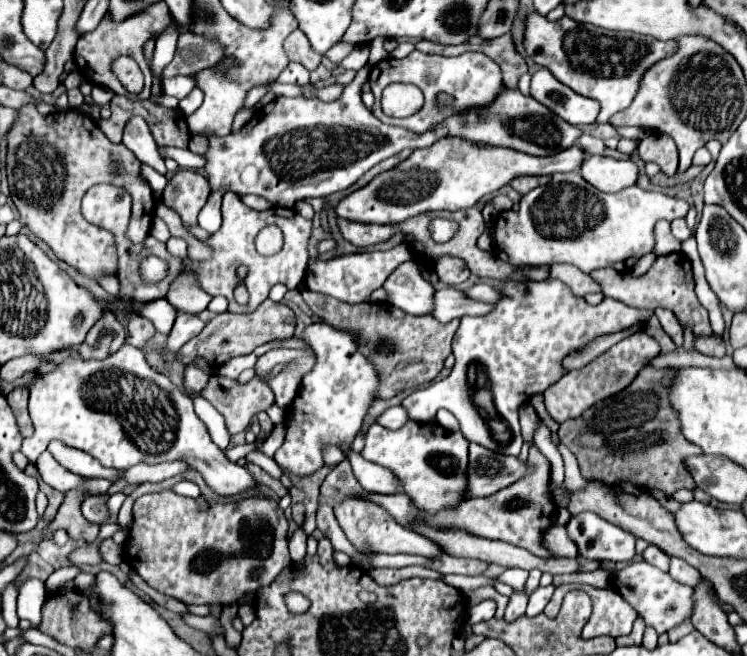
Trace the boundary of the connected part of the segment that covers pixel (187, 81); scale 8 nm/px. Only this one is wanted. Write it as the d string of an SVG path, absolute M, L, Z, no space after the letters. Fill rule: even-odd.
M173 76L163 80L163 92L169 96L175 96L177 100L183 100L193 88L195 88L193 76Z

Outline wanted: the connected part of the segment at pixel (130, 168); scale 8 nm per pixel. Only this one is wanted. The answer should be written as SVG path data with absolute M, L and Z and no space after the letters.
M35 106L19 108L19 116L7 134L7 178L11 200L21 214L21 222L39 236L55 256L99 282L117 272L115 236L105 228L87 222L81 214L83 194L101 182L127 184L133 198L133 218L129 224L131 240L145 240L151 230L151 188L141 180L141 162L123 144L113 144L103 136L97 122L81 110L53 112L41 116Z

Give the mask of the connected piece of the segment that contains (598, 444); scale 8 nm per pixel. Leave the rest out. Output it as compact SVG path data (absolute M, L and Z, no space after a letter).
M645 366L621 394L593 404L581 418L559 426L559 440L575 454L581 476L605 484L631 482L647 490L661 490L667 496L681 488L695 488L683 458L703 454L703 450L679 432L679 414L667 398L675 374L677 368Z

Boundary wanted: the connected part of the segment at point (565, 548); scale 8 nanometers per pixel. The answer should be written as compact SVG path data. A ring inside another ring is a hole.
M565 526L549 528L545 534L545 542L555 552L555 556L561 556L561 558L575 558L577 556L577 548L575 548L575 544L571 544L571 538L567 536Z

